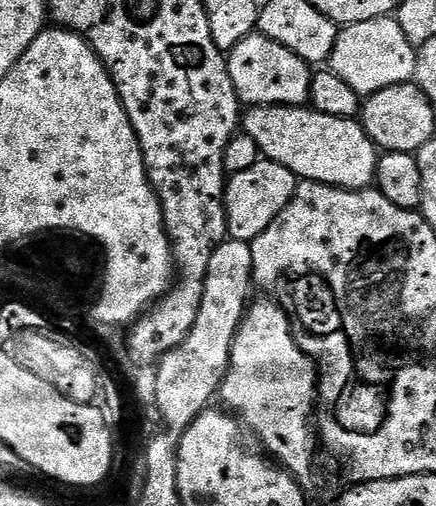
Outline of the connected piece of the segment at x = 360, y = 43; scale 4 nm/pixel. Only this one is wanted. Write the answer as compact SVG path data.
M389 16L339 28L338 38L330 52L328 69L344 79L352 91L369 95L384 91L384 87L407 84L413 78L417 62L416 46L408 39L408 35L404 35L397 19Z

